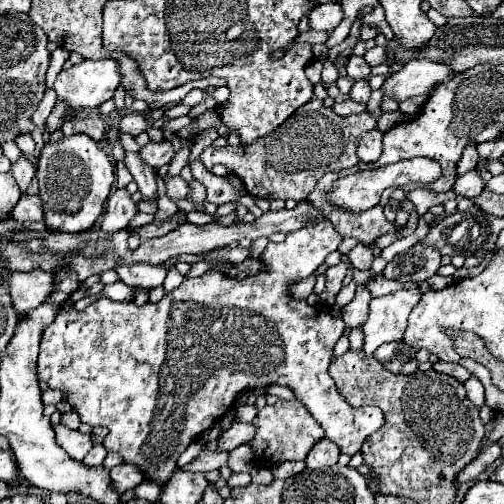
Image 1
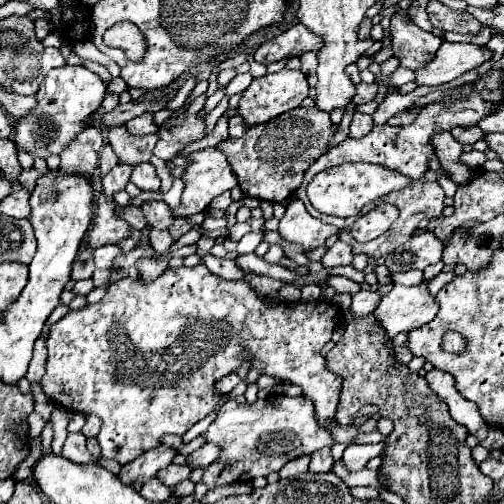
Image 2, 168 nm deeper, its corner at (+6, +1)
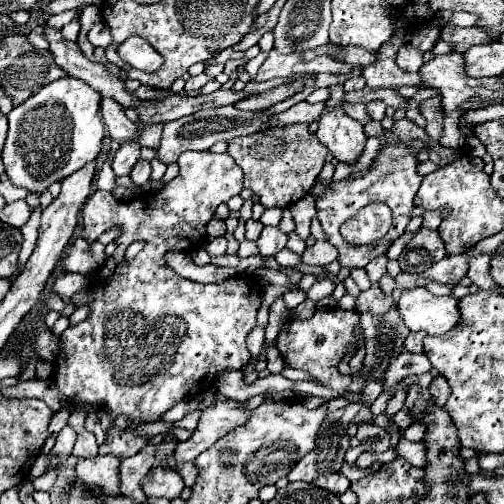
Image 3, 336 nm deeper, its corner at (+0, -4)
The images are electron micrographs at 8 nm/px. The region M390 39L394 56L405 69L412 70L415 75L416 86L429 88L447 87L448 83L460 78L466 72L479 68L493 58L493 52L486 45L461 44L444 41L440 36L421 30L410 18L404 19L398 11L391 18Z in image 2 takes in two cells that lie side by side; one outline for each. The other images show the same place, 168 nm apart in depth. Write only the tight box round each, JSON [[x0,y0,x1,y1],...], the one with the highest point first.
[[390,11,443,73],[416,41,493,88]]

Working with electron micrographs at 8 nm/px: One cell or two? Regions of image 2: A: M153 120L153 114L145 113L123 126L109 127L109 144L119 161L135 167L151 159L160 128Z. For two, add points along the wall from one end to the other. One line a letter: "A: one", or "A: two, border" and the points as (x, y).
A: two, border (123, 125), (130, 133), (134, 134), (157, 133)

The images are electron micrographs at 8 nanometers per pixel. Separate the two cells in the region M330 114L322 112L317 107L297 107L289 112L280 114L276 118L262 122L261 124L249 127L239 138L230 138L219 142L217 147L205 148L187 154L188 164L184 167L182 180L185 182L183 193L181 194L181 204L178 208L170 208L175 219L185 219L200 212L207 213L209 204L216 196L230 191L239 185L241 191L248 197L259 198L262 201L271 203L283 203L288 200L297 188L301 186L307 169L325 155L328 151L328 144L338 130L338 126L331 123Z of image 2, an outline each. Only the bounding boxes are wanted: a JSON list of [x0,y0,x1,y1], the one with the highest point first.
[[217,107,338,203],[170,147,238,219]]

